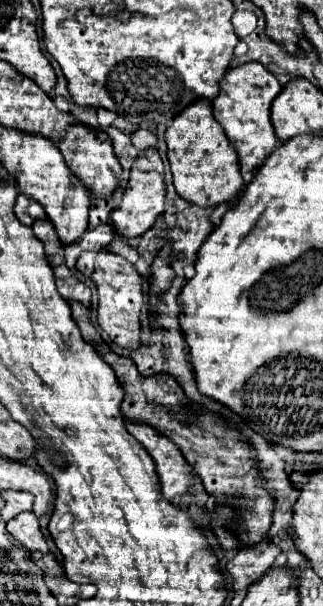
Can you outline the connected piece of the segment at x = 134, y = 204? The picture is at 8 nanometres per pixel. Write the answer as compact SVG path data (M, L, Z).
M146 149L144 155L136 157L132 165L122 203L110 213L110 223L114 225L114 233L122 237L140 237L142 233L146 233L164 211L164 195L166 195L166 187L164 187L162 159L156 149Z

